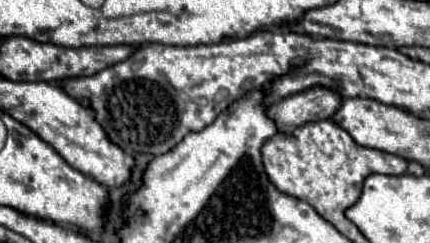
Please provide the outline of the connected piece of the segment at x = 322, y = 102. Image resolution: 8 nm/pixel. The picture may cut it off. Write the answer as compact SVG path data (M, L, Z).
M315 87L277 101L267 109L267 117L275 121L279 133L291 135L295 127L301 127L309 121L331 119L339 103L341 97L337 91Z

